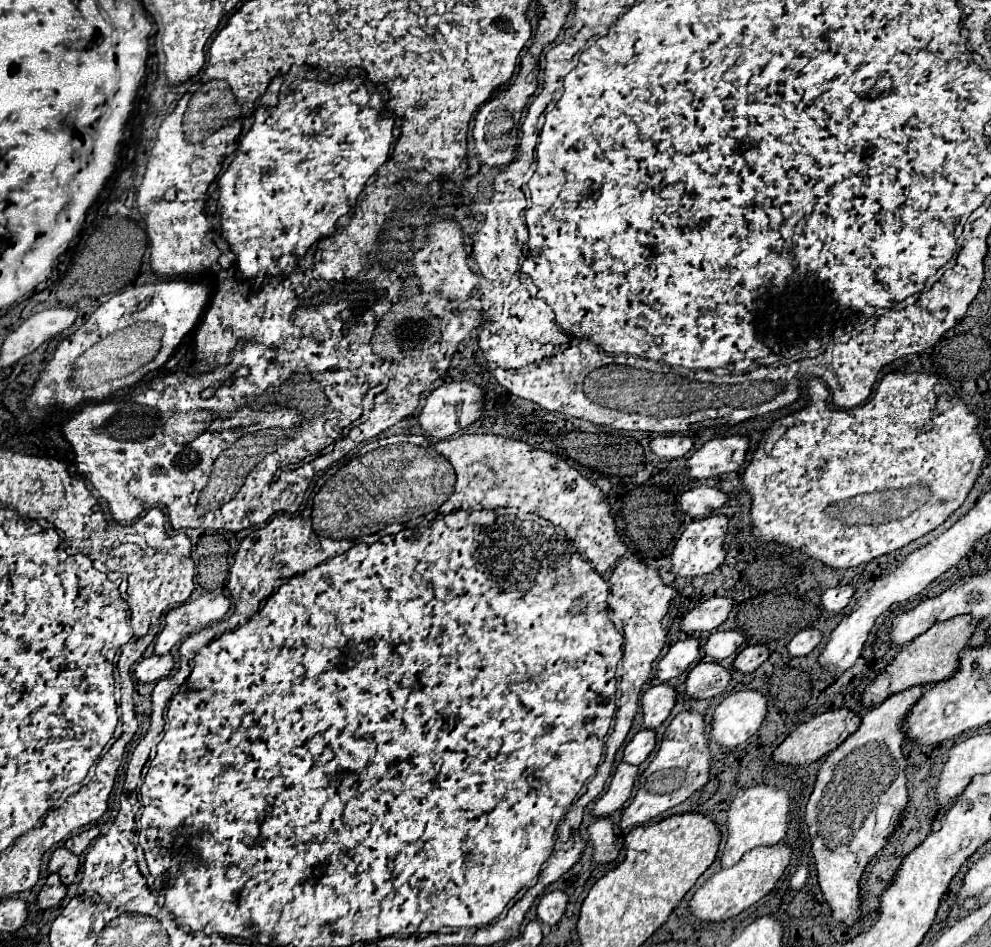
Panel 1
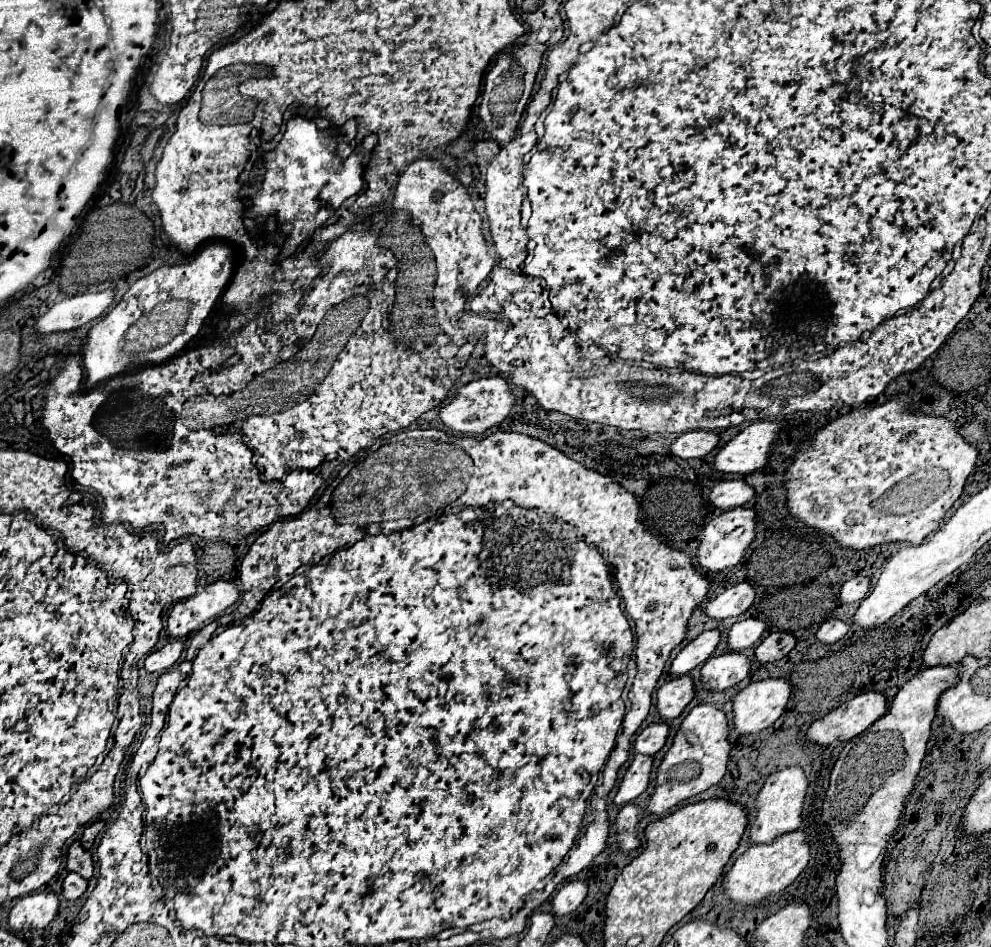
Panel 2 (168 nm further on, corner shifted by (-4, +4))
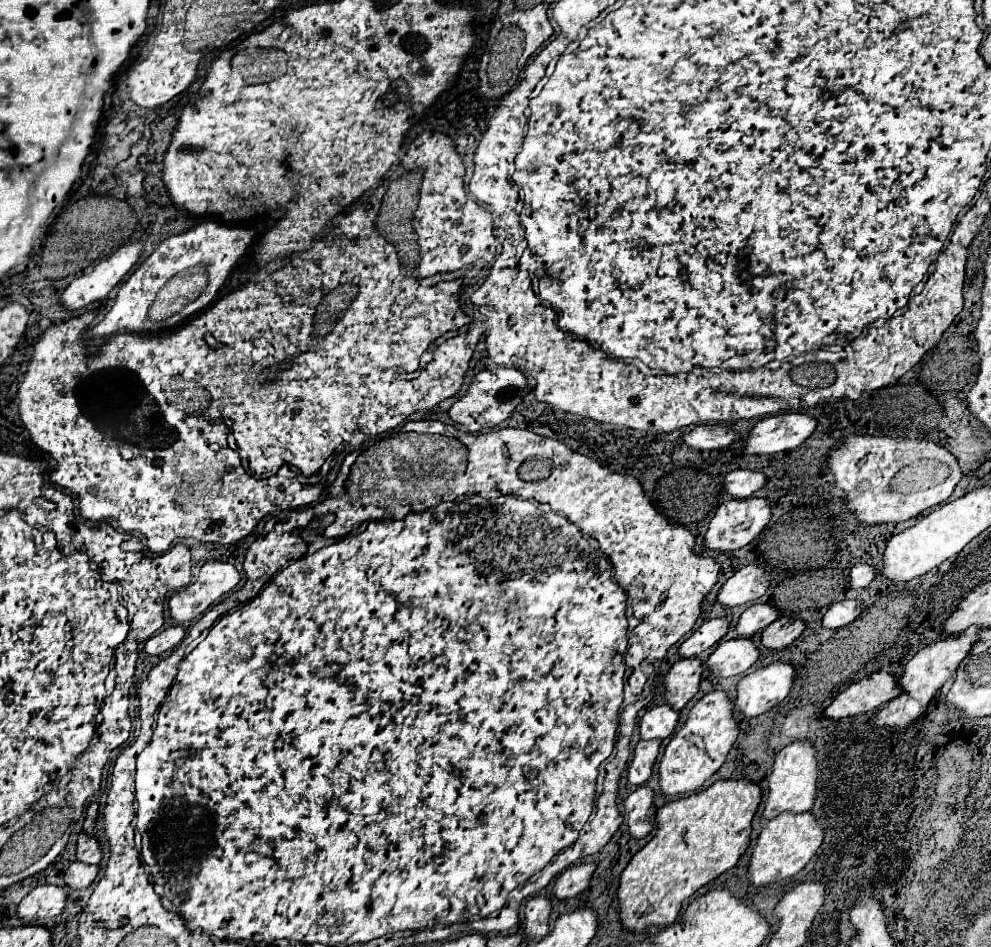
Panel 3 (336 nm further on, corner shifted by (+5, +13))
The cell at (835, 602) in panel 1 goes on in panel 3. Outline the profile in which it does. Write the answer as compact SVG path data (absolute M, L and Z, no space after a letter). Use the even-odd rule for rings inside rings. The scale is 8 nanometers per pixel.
M855 565L849 573L849 589L867 587L875 579L875 569L871 565Z

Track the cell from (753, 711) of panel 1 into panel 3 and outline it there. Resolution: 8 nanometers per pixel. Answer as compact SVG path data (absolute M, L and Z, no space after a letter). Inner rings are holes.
M771 663L745 675L737 685L735 707L743 717L759 717L777 707L791 691L795 677L793 665Z

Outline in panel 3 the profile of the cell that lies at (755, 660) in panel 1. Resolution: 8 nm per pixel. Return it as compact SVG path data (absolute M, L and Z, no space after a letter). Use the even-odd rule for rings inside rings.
M793 617L777 619L769 627L763 629L761 645L765 649L785 649L789 643L793 643L803 633L803 629L805 629L805 623L799 619L793 619Z

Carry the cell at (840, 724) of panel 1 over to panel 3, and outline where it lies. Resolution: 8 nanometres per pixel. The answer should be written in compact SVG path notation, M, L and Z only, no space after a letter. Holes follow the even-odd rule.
M877 671L849 685L843 693L839 693L833 699L833 703L825 709L823 715L827 719L839 721L843 717L875 711L877 707L889 703L899 693L901 693L901 687L897 685L895 677L885 671Z

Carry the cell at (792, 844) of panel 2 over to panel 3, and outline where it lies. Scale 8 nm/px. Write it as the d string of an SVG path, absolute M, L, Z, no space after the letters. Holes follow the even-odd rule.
M781 813L771 819L757 837L753 847L749 867L747 867L747 881L749 885L769 885L799 873L809 859L815 855L823 841L823 829L819 827L817 819L811 813Z

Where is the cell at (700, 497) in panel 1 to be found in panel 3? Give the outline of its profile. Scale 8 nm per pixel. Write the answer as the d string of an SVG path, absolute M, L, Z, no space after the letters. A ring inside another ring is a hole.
M731 471L725 475L725 491L735 497L735 499L747 499L751 497L757 489L761 489L767 483L765 475L759 471Z

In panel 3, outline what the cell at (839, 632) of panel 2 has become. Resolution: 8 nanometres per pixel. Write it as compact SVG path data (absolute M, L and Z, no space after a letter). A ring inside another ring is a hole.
M841 601L841 603L833 603L827 613L823 615L823 627L825 629L841 629L845 625L849 625L851 621L855 621L855 617L859 617L861 613L861 605L857 601Z

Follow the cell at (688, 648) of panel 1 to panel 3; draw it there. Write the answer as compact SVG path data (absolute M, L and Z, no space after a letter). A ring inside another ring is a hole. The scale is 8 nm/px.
M709 619L705 621L697 631L693 631L681 645L679 645L679 655L681 659L687 657L697 657L705 649L713 647L727 635L729 623L725 619Z

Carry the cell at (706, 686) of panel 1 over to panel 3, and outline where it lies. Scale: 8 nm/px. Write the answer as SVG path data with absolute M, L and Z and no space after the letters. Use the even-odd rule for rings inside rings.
M749 639L721 641L707 659L713 677L733 677L745 673L759 659L759 649Z

